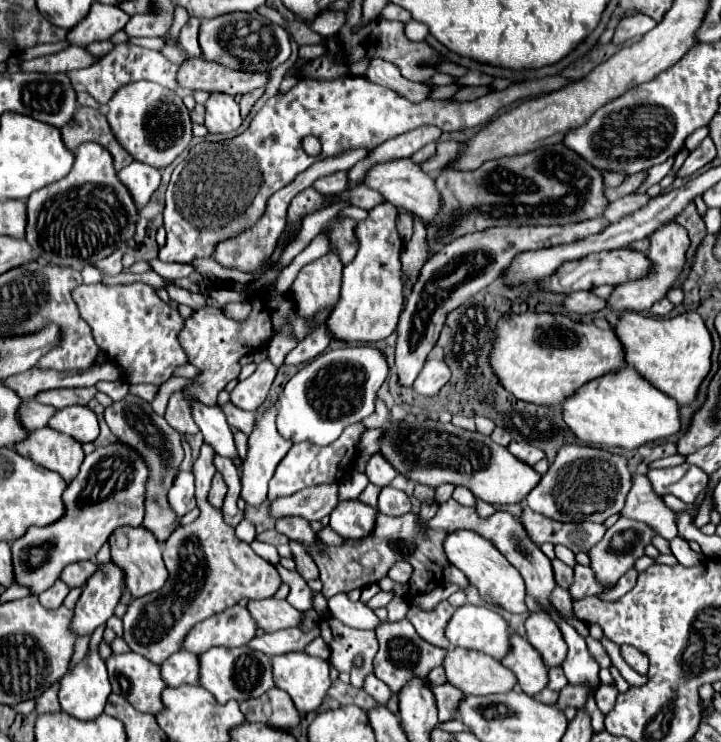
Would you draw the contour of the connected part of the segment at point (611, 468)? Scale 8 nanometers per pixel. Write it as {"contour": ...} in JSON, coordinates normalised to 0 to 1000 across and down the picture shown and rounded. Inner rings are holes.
{"contour":[[[782,600],[774,605],[771,619],[760,629],[752,648],[732,664],[730,678],[743,691],[752,691],[779,705],[810,702],[813,691],[807,691],[807,686],[818,683],[818,702],[838,705],[846,694],[860,691],[874,656],[877,656],[874,635],[863,613],[813,600]]]}

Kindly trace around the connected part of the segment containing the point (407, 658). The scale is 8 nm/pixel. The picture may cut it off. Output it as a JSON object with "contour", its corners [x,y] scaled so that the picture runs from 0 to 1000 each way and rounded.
{"contour":[[[552,837],[552,840],[530,840],[521,848],[521,858],[527,864],[527,877],[519,885],[519,910],[533,918],[544,934],[555,934],[555,929],[574,912],[588,915],[596,902],[613,896],[613,885],[619,885],[619,875],[607,875],[591,864],[571,848],[569,837]]]}

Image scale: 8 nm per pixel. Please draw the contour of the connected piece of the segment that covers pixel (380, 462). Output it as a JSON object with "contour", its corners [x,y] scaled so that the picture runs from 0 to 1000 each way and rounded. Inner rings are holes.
{"contour":[[[527,611],[516,613],[516,619],[510,621],[510,627],[508,627],[508,640],[510,640],[513,651],[519,651],[519,654],[527,656],[527,659],[538,656],[538,654],[544,651],[544,646],[549,643],[544,627],[538,627],[538,621],[535,621]]]}

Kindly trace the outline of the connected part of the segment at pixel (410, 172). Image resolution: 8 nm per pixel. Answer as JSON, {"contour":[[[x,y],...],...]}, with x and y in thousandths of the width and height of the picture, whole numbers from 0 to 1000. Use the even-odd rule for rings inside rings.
{"contour":[[[571,214],[569,217],[541,217],[541,222],[524,222],[524,228],[513,228],[513,239],[508,239],[508,249],[524,257],[538,274],[549,279],[560,279],[583,290],[591,298],[599,298],[613,279],[610,260],[602,249],[602,241],[594,233],[588,233]]]}

